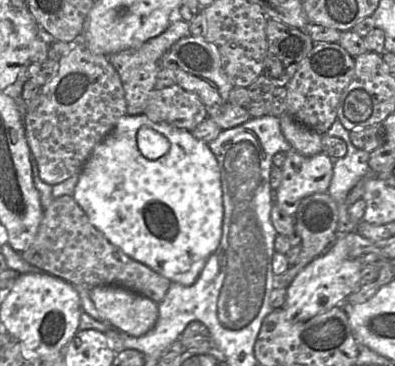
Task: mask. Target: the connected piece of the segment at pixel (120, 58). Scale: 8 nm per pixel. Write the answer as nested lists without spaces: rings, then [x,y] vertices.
[[[183,19],[175,21],[170,23],[164,32],[149,39],[139,48],[123,50],[107,56],[110,64],[114,67],[122,82],[127,105],[127,115],[135,116],[144,113],[149,95],[152,90],[155,89],[157,73],[161,69],[161,57],[178,40],[187,36],[192,36],[190,34],[189,25],[190,22],[186,22]]]

